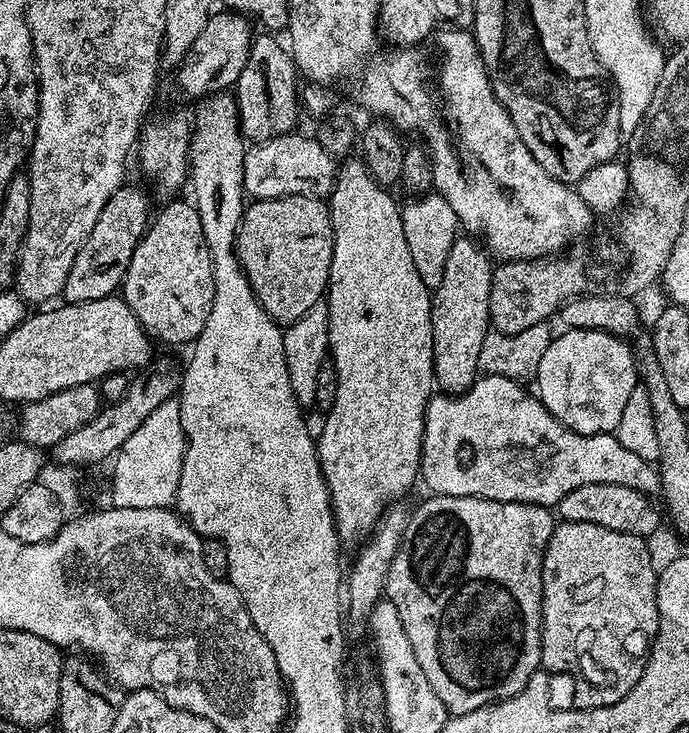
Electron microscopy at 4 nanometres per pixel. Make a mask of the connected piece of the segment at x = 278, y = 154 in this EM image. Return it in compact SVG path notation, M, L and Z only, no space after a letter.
M289 134L261 140L253 143L244 154L244 191L252 200L269 200L270 198L282 198L283 196L315 196L317 198L331 197L332 187L336 185L338 171L337 157L331 156L320 145L319 140L308 136L296 136Z

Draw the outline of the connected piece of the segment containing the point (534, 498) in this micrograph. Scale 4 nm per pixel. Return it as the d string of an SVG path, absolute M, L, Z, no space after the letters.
M481 375L470 387L459 394L436 394L428 401L426 406L426 418L424 419L424 441L422 442L422 454L420 455L419 479L429 489L429 493L438 496L473 496L474 498L486 498L498 502L518 502L519 504L542 504L545 506L559 505L570 490L576 490L578 486L590 486L591 484L613 484L614 486L630 486L630 490L638 490L645 494L656 494L660 491L660 470L653 461L646 458L638 458L638 454L626 450L622 442L611 432L602 434L578 434L570 430L531 391L527 392L523 383L502 378L501 376Z

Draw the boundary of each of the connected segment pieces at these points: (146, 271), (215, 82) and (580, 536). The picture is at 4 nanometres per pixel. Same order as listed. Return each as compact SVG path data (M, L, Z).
M172 198L160 213L155 213L154 219L148 225L144 237L136 243L134 258L130 258L130 266L124 275L122 298L126 306L138 318L144 331L153 341L164 344L191 345L204 329L204 317L212 309L214 302L214 270L210 250L202 234L202 218L198 214L195 203L187 199Z
M231 10L213 12L206 26L202 26L198 38L194 38L194 46L190 46L183 62L175 69L174 75L181 90L188 96L203 98L235 86L238 74L242 74L242 66L246 66L246 58L250 58L254 39L251 27L249 17L241 13Z
M560 522L553 527L542 566L540 662L545 669L572 676L575 707L610 706L626 698L638 678L642 678L660 621L656 601L658 572L655 567L652 569L652 556L644 544L647 543L643 536L622 534L586 522Z

